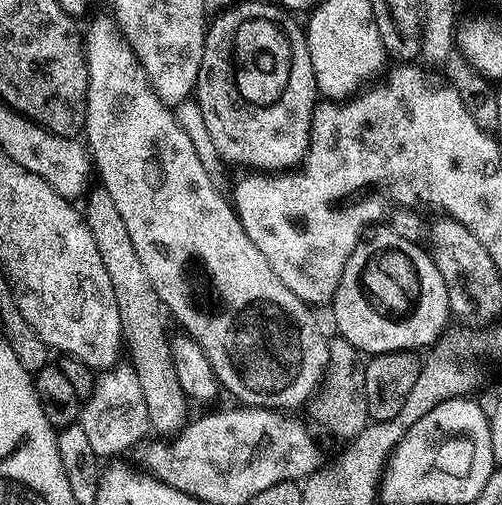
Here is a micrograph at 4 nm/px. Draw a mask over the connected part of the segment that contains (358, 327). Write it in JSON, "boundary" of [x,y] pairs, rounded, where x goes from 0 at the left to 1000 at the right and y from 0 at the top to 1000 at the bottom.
{"boundary":[[[841,487],[831,491],[831,525],[839,537],[839,556],[847,556],[847,588],[835,604],[835,616],[823,620],[823,628],[807,628],[803,644],[771,644],[763,632],[747,628],[739,616],[731,616],[719,584],[711,584],[707,564],[671,564],[667,590],[659,594],[657,614],[667,614],[667,640],[675,646],[673,661],[693,671],[717,699],[741,703],[769,703],[775,695],[827,695],[845,687],[857,689],[876,677],[882,653],[890,648],[890,632],[900,630],[890,566],[871,533],[867,513]]]}

